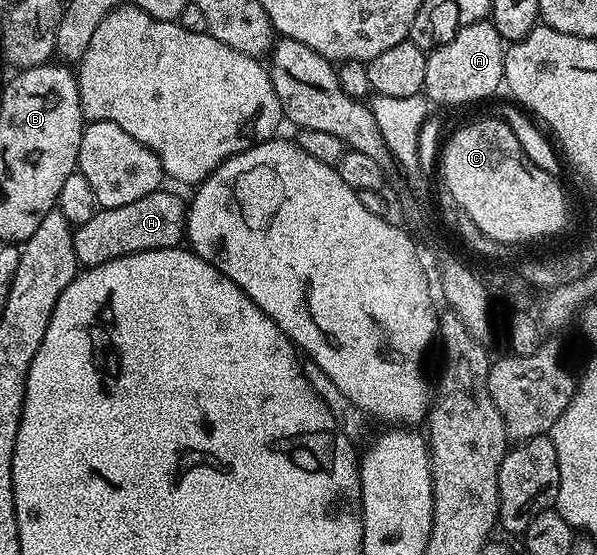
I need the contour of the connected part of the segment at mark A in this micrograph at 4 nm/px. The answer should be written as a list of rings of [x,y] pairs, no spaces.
[[[486,20],[461,26],[455,32],[455,40],[451,44],[443,44],[438,50],[430,50],[427,54],[427,76],[425,77],[424,95],[430,103],[442,102],[445,106],[461,106],[464,102],[477,102],[480,98],[489,98],[503,86],[505,77],[506,43],[502,42],[499,32],[492,21]]]

